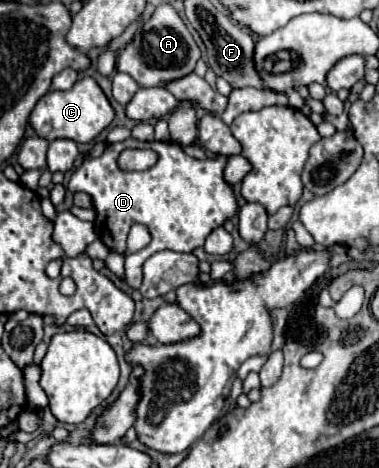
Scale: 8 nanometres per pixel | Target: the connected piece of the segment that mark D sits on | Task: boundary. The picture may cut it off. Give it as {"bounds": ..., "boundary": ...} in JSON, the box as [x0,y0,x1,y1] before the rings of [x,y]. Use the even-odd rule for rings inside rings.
{"bounds":[69,138,237,288],"boundary":[[[127,138],[123,142],[111,144],[103,156],[83,162],[69,180],[71,192],[87,192],[93,198],[101,240],[109,250],[125,252],[125,242],[129,228],[139,222],[145,224],[153,236],[151,244],[125,258],[125,282],[131,288],[141,286],[141,266],[143,262],[159,252],[193,252],[203,246],[205,238],[225,220],[231,220],[237,212],[237,198],[233,184],[223,180],[223,170],[227,166],[227,156],[215,156],[197,160],[187,156],[177,144],[171,142],[139,142]],[[123,148],[151,148],[157,152],[157,164],[145,172],[123,172],[117,166],[117,156]]]}

